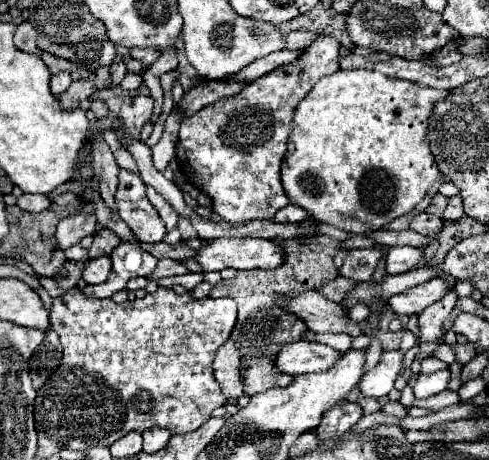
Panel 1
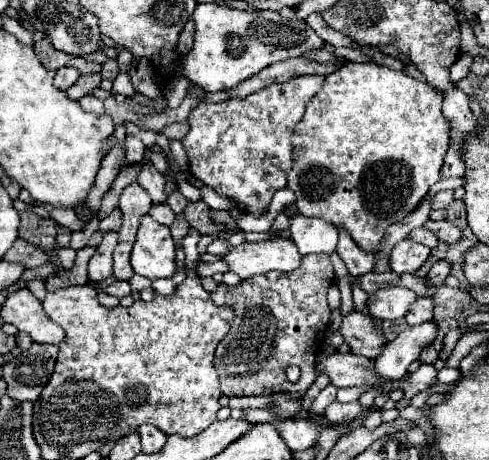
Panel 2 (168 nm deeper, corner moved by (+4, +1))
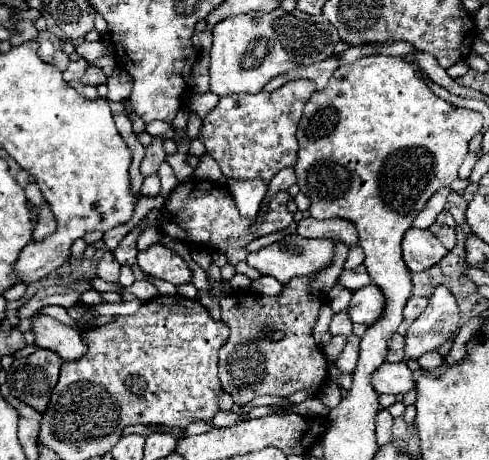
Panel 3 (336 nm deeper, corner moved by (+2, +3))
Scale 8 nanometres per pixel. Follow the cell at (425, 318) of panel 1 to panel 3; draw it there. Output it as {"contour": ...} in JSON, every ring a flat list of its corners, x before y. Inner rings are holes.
{"contour":[[413,295,413,297,407,301,405,309,403,309,403,317,409,319,409,321,415,321,415,319,423,313,425,307,427,307,427,297,415,297,415,295]]}

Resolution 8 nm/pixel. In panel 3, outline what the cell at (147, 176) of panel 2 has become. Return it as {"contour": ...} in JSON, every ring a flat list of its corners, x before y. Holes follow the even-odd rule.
{"contour":[[153,137,151,145,145,149,145,157,141,161,139,171,143,175,151,175,159,169,159,165,165,161,165,149,163,149,163,137]]}

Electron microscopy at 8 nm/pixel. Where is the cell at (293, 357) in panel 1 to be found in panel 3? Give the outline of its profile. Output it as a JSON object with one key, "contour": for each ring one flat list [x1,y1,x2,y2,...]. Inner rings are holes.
{"contour":[[387,363,373,377,373,385,377,393,403,395,415,387,413,371,405,363]]}

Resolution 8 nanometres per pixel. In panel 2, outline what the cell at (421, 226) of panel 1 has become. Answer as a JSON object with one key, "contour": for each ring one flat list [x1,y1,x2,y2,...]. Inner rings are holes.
{"contour":[[429,219,429,221,425,223,425,227,427,227,431,233,435,233,441,241,445,241,445,243,457,243,457,241,461,239,459,229,457,229,455,225,451,225,449,221,433,221,433,219]]}

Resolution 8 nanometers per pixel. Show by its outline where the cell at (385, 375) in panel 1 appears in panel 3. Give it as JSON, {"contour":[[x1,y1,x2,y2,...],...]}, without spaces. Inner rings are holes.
{"contour":[[439,285,435,287,433,295,429,297,429,305,419,315,409,331,407,331,407,345,405,353,409,359,419,359,423,353,437,349,447,339,455,337,459,331,459,305,455,295,449,287]]}

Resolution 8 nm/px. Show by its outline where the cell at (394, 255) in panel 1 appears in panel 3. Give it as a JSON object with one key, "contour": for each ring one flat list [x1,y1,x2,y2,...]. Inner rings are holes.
{"contour":[[411,227,403,237,403,259,415,273,439,263,449,251,429,229]]}

